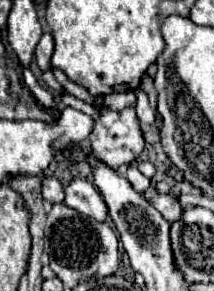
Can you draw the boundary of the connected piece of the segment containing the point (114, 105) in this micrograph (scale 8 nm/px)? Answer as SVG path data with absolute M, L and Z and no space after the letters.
M124 91L124 93L114 93L114 95L106 95L104 97L104 107L110 107L110 109L124 109L128 105L134 105L136 103L136 97L134 97L134 91Z

